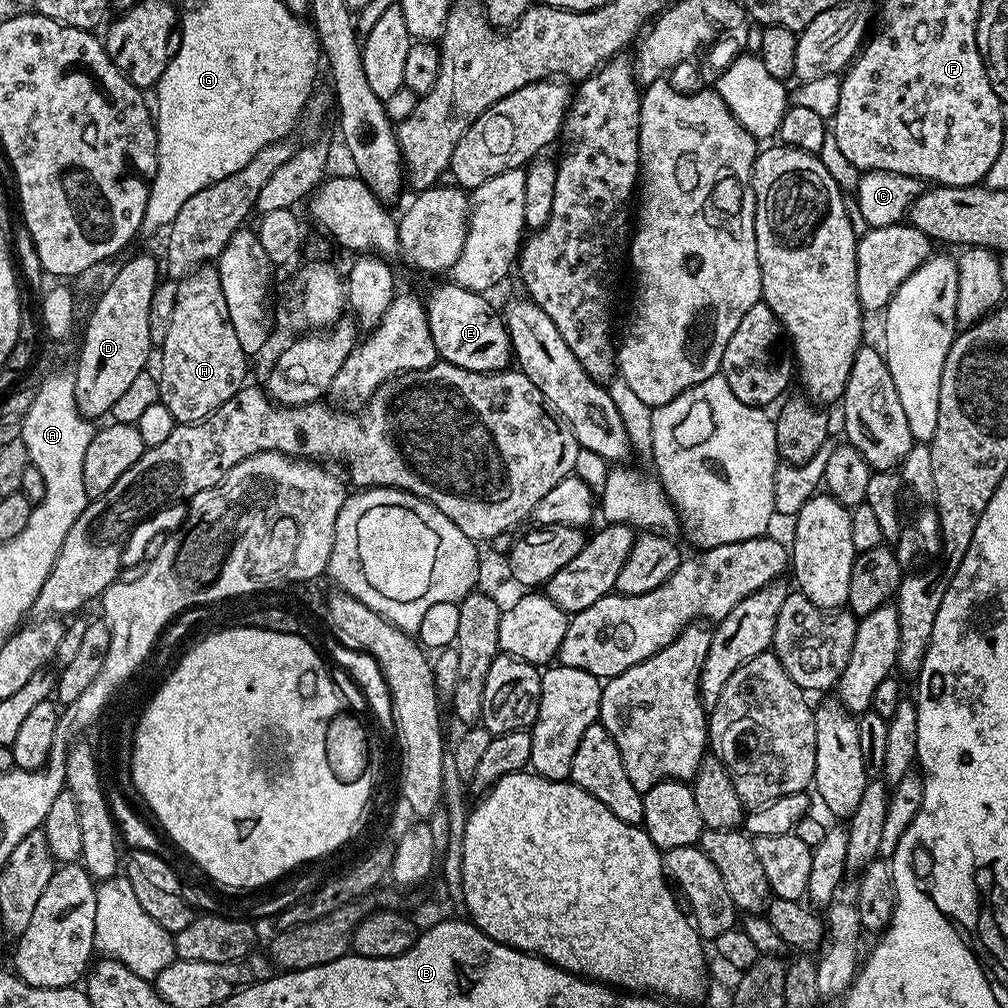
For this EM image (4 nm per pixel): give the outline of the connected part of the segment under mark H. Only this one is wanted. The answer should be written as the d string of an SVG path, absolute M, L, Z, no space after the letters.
M205 266L184 277L176 284L174 318L162 345L162 376L159 380L159 403L165 404L176 424L194 424L222 406L236 391L245 387L249 357L238 344L234 326L228 320L226 297L217 269Z

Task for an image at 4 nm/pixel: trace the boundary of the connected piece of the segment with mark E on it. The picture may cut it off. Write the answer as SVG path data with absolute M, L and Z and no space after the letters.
M447 282L441 288L432 292L432 297L427 297L428 325L432 341L436 347L439 359L446 364L462 366L462 370L474 370L475 372L503 372L509 367L513 359L512 343L508 337L508 328L504 325L504 317L499 311L492 309L492 304L487 295L479 292L471 292L454 282Z

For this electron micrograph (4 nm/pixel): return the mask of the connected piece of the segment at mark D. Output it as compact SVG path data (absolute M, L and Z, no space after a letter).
M132 256L112 276L112 281L104 288L104 293L96 300L92 313L88 316L88 325L84 328L84 345L80 348L80 357L74 362L74 398L80 414L87 418L107 417L114 402L133 384L138 374L145 372L147 355L154 347L150 338L150 298L162 276L162 268L156 265L152 256Z

